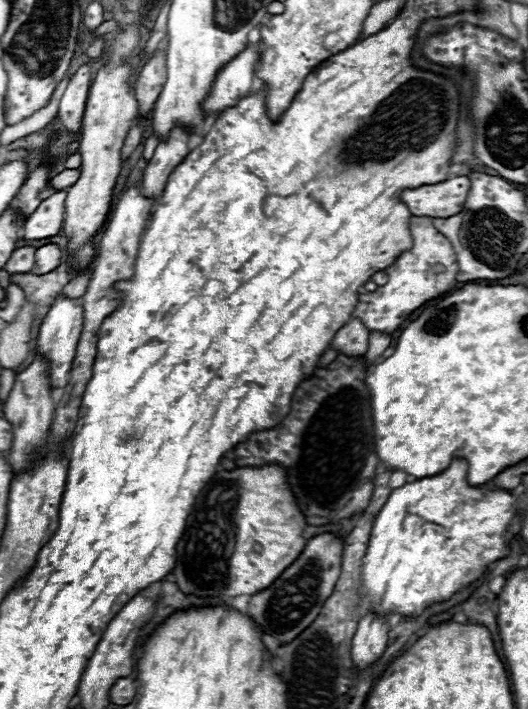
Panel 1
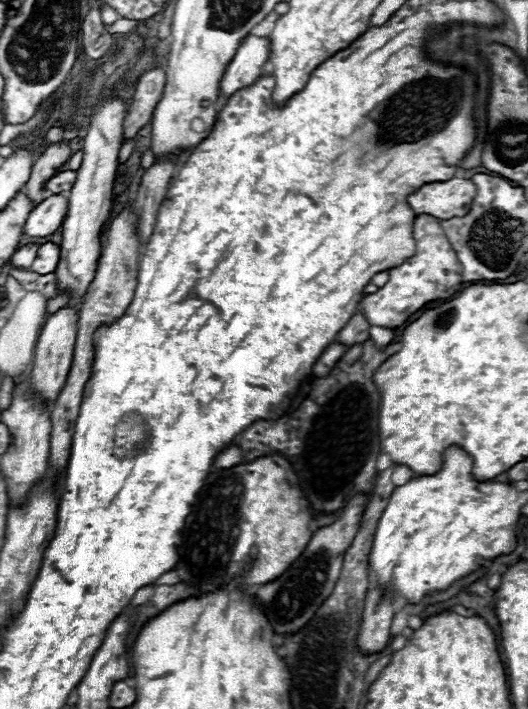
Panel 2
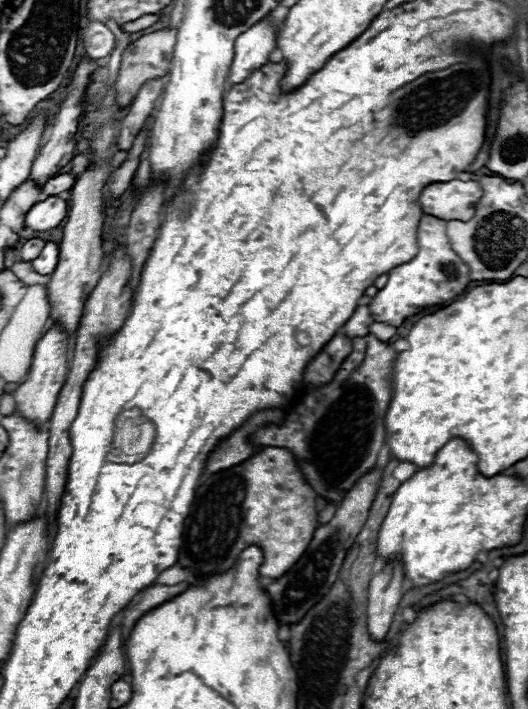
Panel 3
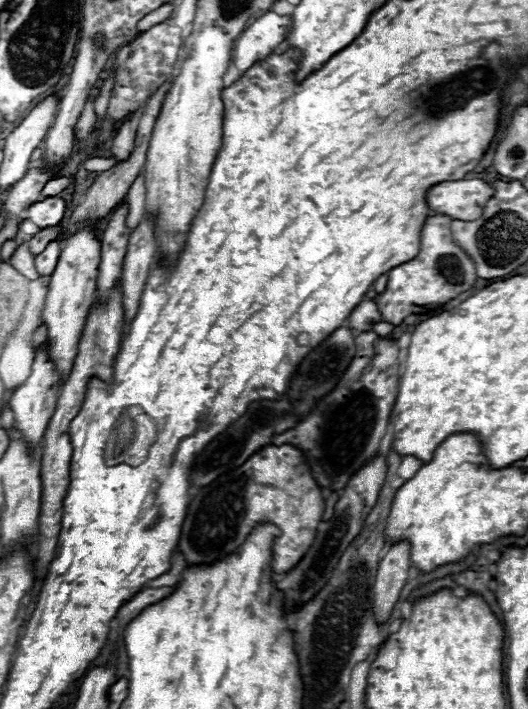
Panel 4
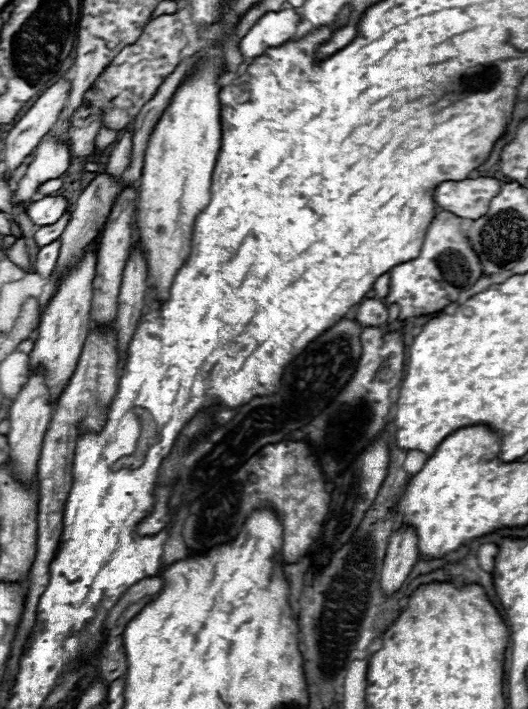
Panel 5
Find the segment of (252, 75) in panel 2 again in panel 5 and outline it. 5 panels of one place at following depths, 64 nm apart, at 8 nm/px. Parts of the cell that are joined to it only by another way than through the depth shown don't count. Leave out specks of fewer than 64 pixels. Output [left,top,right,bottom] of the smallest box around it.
[238,10,300,62]

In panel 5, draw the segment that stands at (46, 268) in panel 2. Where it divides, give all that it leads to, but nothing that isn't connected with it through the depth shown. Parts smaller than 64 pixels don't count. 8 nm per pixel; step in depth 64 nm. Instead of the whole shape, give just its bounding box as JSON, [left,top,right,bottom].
[36,240,60,278]

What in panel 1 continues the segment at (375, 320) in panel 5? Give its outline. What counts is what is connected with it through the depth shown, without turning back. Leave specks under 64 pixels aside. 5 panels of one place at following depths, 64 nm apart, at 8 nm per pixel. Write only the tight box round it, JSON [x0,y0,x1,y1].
[330,318,368,356]

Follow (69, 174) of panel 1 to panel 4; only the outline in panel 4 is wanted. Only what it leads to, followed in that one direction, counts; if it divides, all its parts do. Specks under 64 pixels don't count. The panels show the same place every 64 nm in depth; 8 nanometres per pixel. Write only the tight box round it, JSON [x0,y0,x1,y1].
[42,176,70,198]

